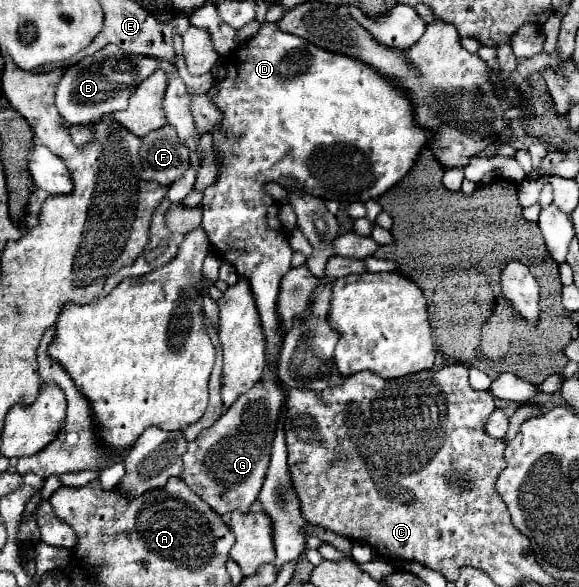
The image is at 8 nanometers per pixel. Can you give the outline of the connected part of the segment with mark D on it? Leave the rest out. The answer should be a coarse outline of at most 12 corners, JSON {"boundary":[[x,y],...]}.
{"boundary":[[278,24],[222,60],[202,228],[282,348],[274,182],[376,200],[430,134]]}

